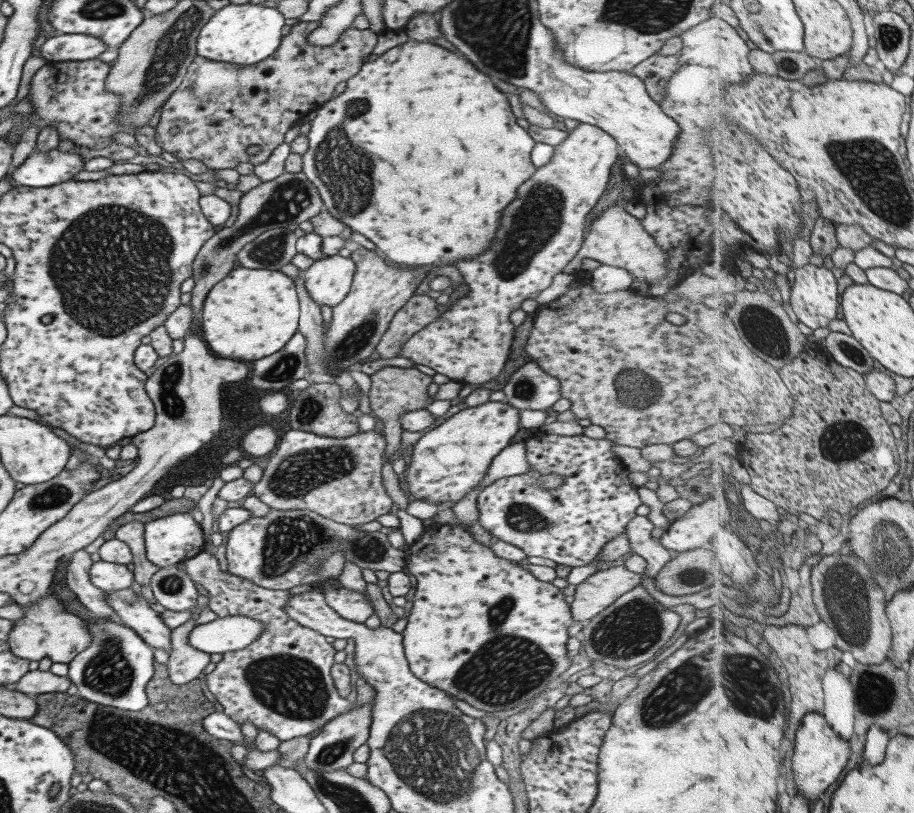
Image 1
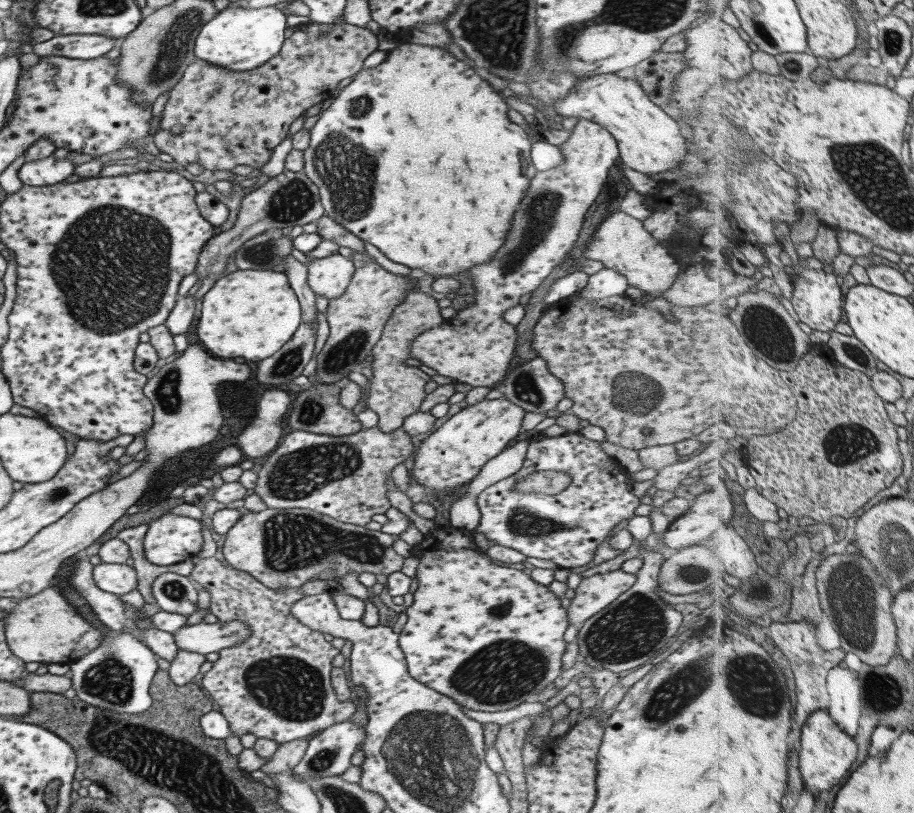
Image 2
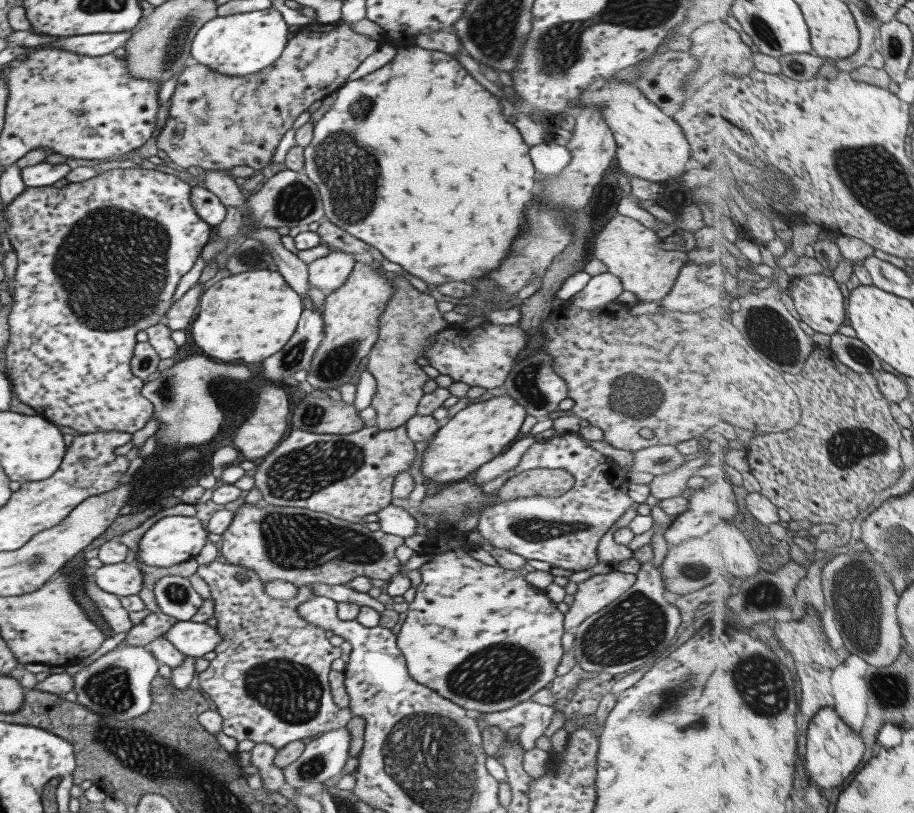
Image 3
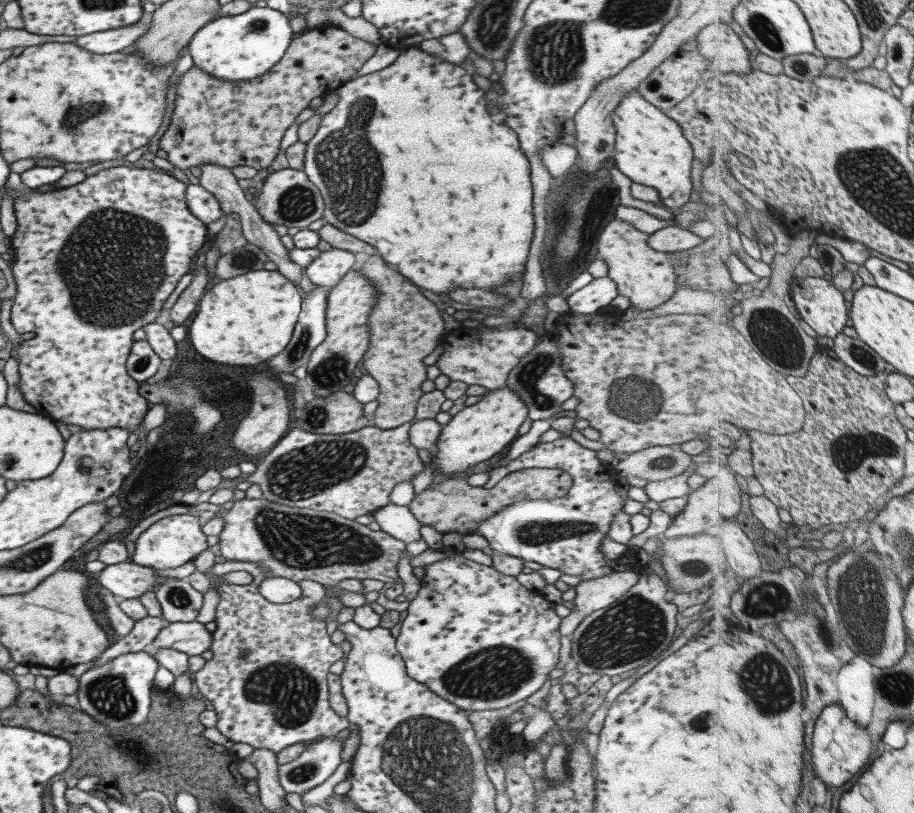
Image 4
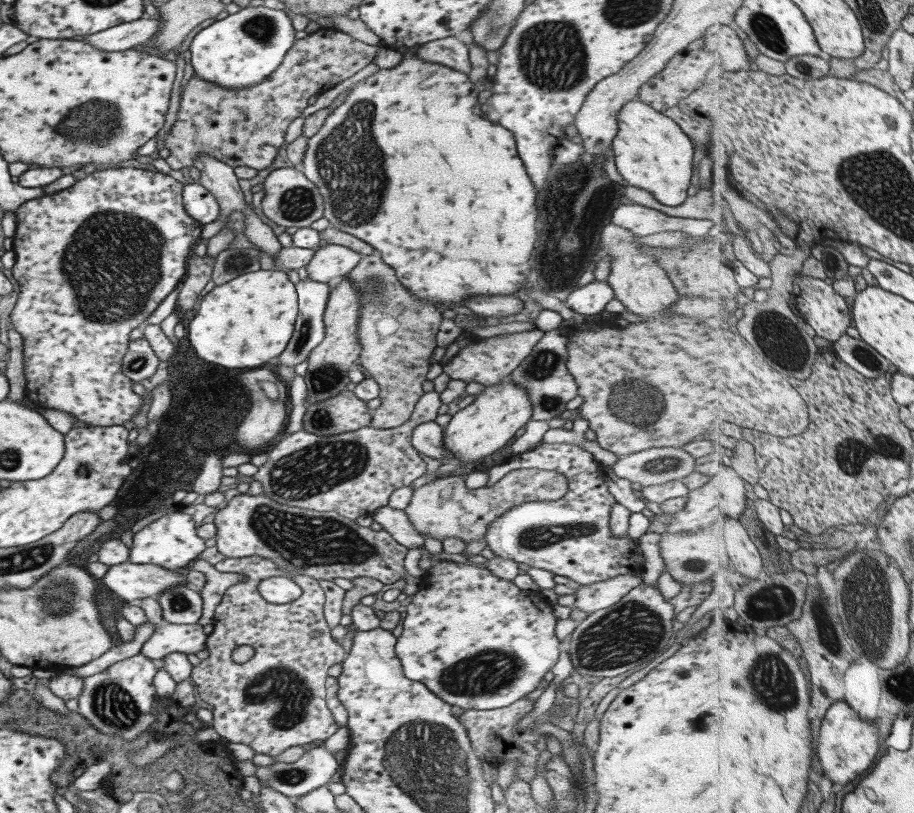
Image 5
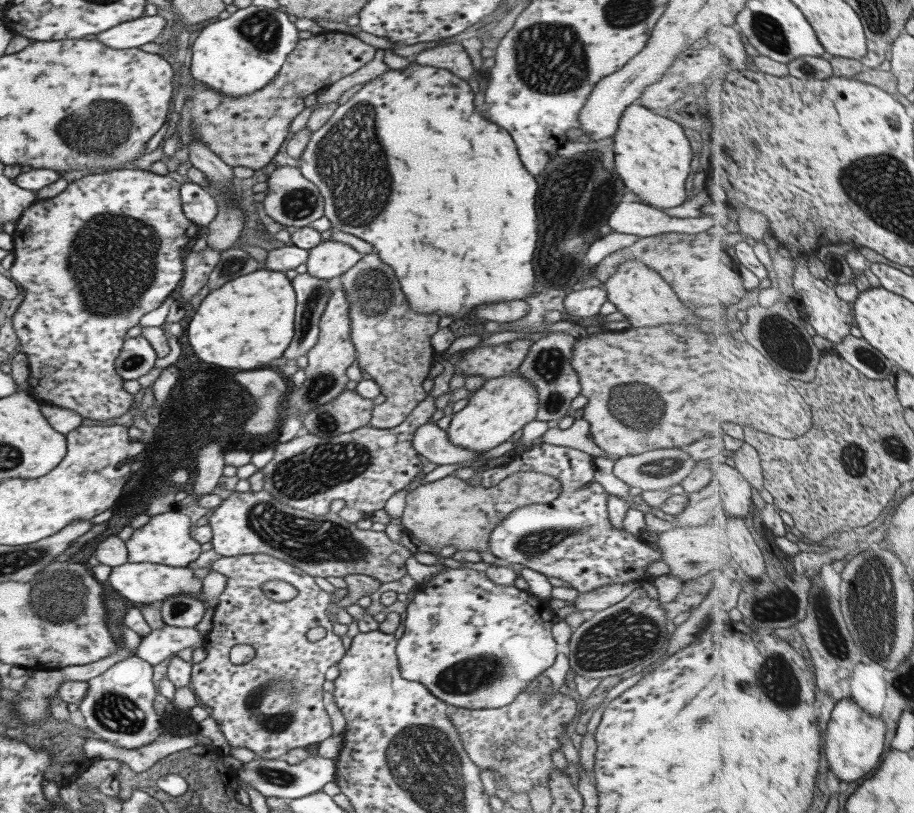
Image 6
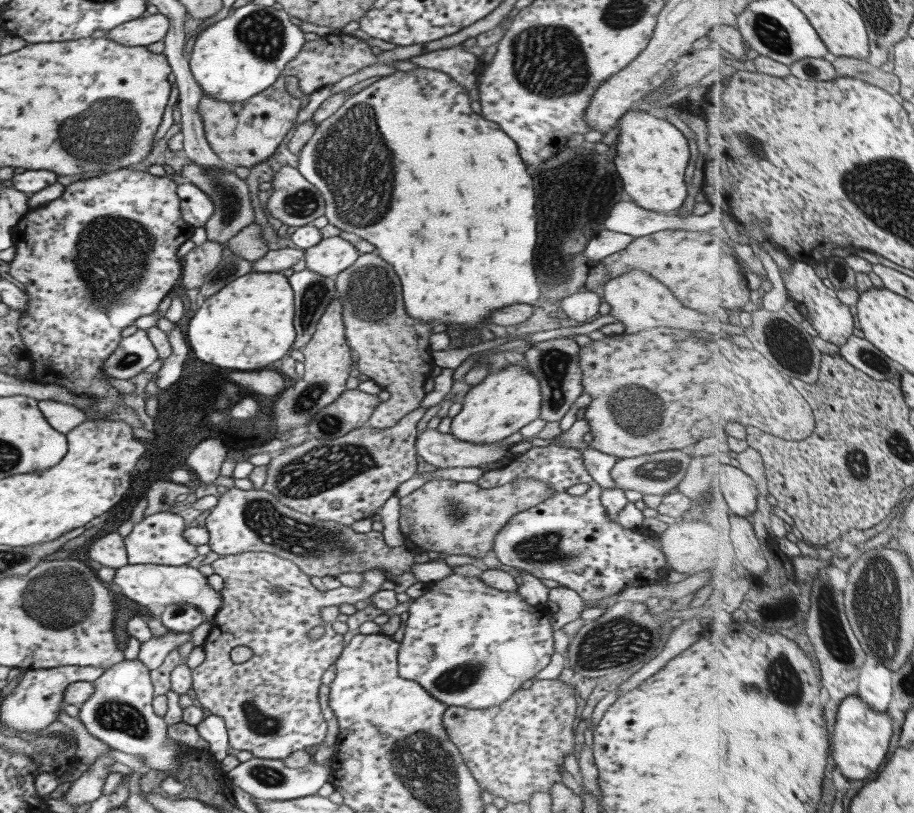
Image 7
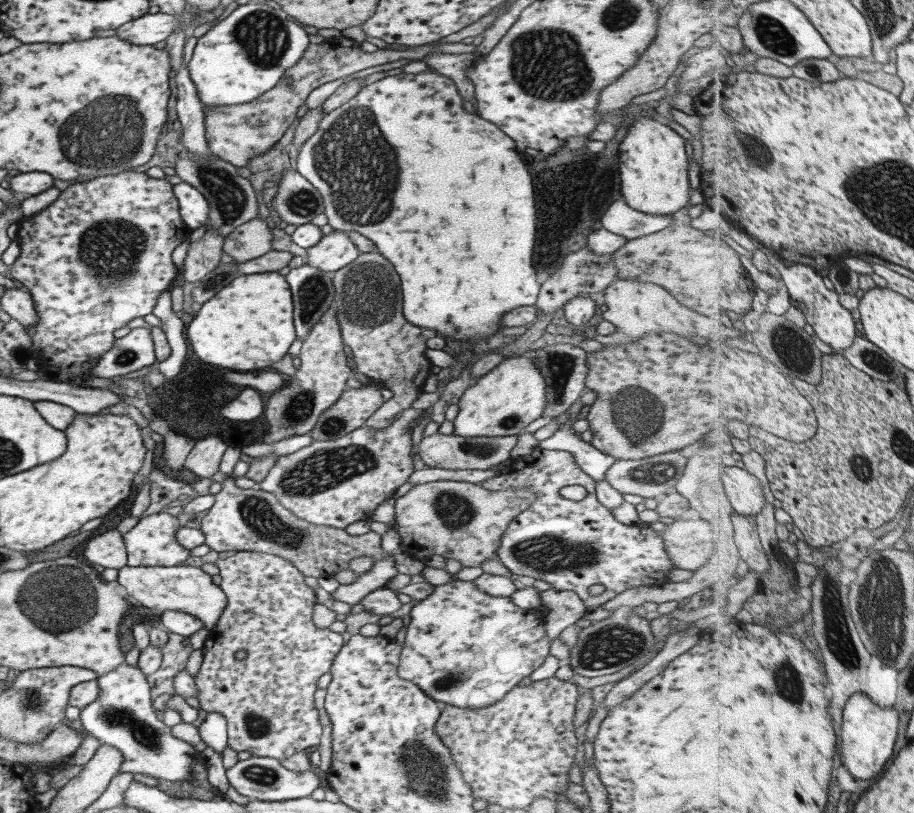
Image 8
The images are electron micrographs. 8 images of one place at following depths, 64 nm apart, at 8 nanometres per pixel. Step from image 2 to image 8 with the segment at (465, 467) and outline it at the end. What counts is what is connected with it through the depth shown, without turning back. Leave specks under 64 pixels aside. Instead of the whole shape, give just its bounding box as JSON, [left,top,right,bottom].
[452,352,546,437]

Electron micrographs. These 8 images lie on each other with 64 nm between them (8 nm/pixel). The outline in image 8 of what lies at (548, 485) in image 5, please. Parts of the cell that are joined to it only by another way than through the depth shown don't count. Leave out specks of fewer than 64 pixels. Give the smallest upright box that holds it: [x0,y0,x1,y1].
[395,482,539,566]

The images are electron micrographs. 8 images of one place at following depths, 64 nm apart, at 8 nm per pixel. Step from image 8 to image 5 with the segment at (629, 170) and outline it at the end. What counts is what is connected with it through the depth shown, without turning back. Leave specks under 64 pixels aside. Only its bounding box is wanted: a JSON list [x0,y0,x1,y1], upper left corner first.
[610,99,700,206]

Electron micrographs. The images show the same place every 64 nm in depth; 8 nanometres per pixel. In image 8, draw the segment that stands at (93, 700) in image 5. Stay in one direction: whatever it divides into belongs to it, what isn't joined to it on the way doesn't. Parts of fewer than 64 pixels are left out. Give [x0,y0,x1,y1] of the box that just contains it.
[80,662,200,782]

